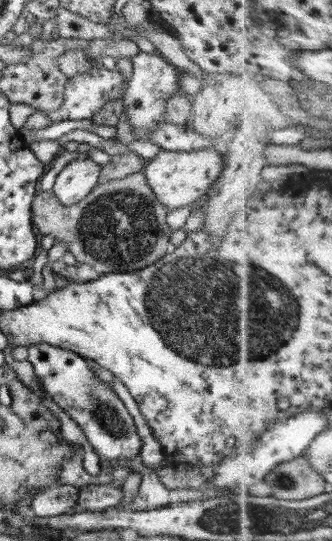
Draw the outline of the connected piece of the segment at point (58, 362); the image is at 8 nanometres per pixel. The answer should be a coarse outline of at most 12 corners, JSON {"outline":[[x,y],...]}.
{"outline":[[25,347],[43,392],[99,459],[135,457],[142,440],[85,359]]}

